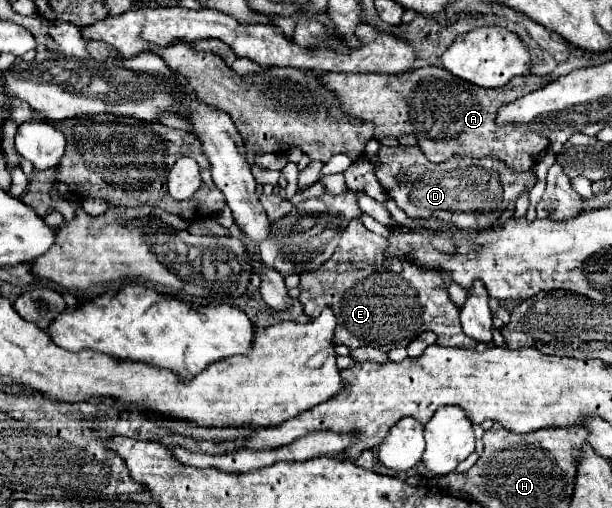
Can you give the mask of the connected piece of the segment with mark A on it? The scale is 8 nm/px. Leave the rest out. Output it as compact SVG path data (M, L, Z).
M418 67L404 75L380 75L380 73L326 73L326 85L336 91L342 109L348 115L356 115L374 123L374 137L400 137L414 135L422 153L432 163L442 163L452 155L464 157L492 157L508 163L512 171L528 171L534 167L538 155L550 145L544 137L528 131L528 127L496 127L496 111L500 105L516 101L536 87L550 83L548 77L524 75L512 79L508 87L488 91L472 83L456 79L442 67Z

